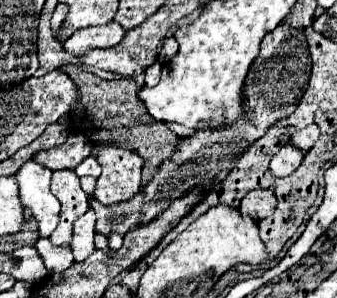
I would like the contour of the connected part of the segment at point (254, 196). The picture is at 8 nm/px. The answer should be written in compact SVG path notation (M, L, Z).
M267 189L267 191L251 191L241 199L239 213L247 215L247 217L251 217L255 221L261 221L261 219L273 215L275 207L277 207L277 199L275 199L271 189Z

